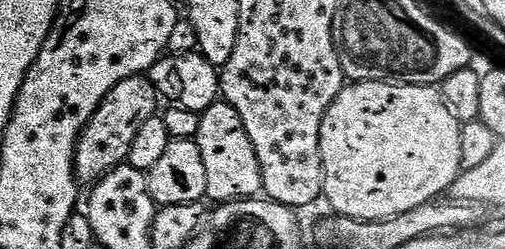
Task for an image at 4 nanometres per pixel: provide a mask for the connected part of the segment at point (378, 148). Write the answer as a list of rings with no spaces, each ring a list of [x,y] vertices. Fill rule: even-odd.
[[[358,80],[355,86],[343,85],[342,91],[336,96],[336,100],[326,109],[322,117],[320,128],[320,156],[322,157],[322,189],[325,201],[330,201],[330,206],[335,215],[360,220],[361,222],[379,222],[388,220],[392,216],[400,216],[400,212],[412,212],[412,208],[420,208],[420,204],[441,199],[454,185],[458,175],[462,173],[462,161],[460,160],[460,132],[462,123],[448,108],[448,104],[442,99],[442,91],[438,86],[412,86],[403,84],[397,80]]]

